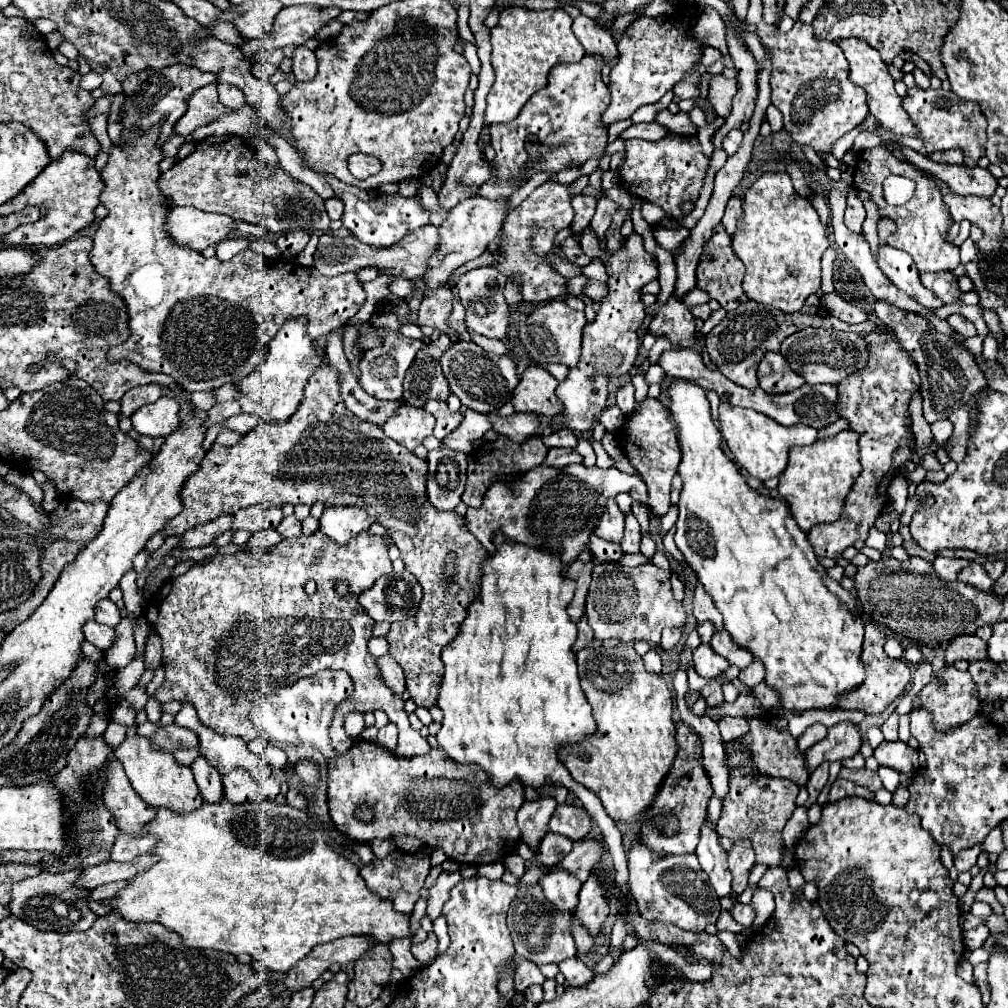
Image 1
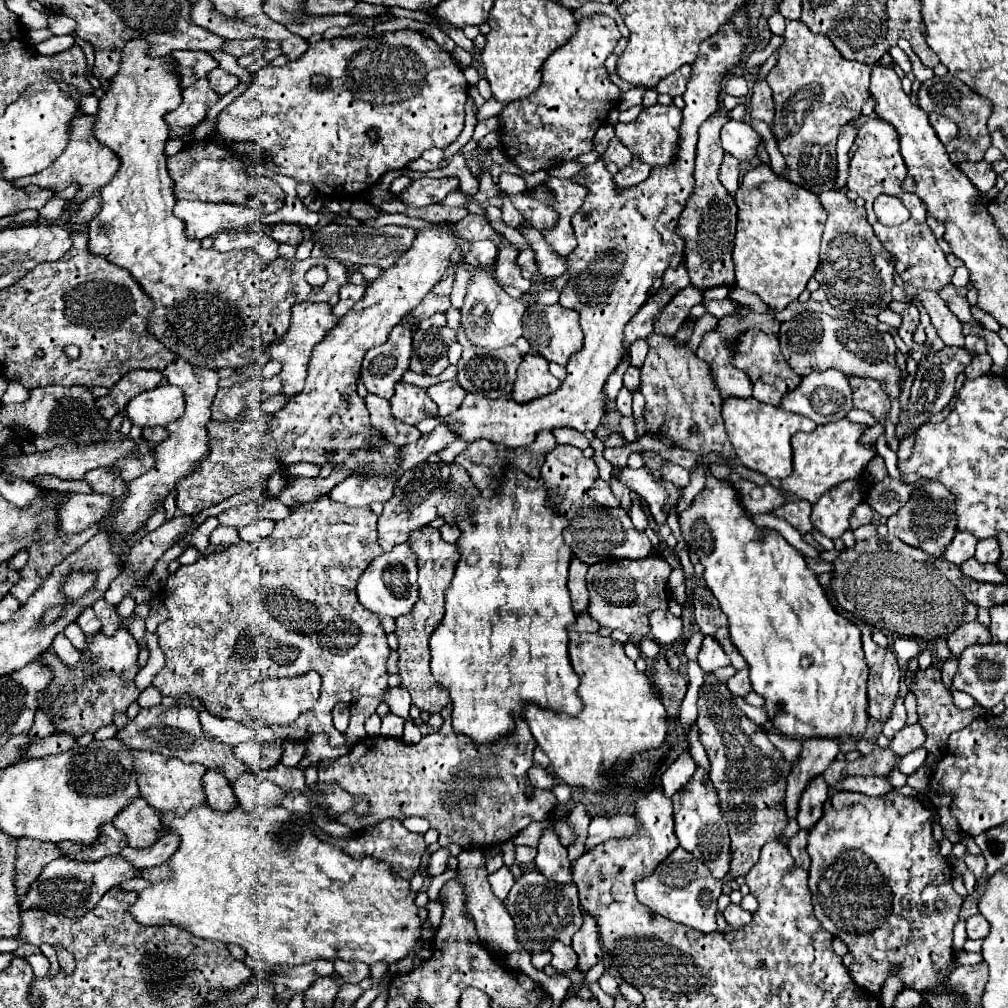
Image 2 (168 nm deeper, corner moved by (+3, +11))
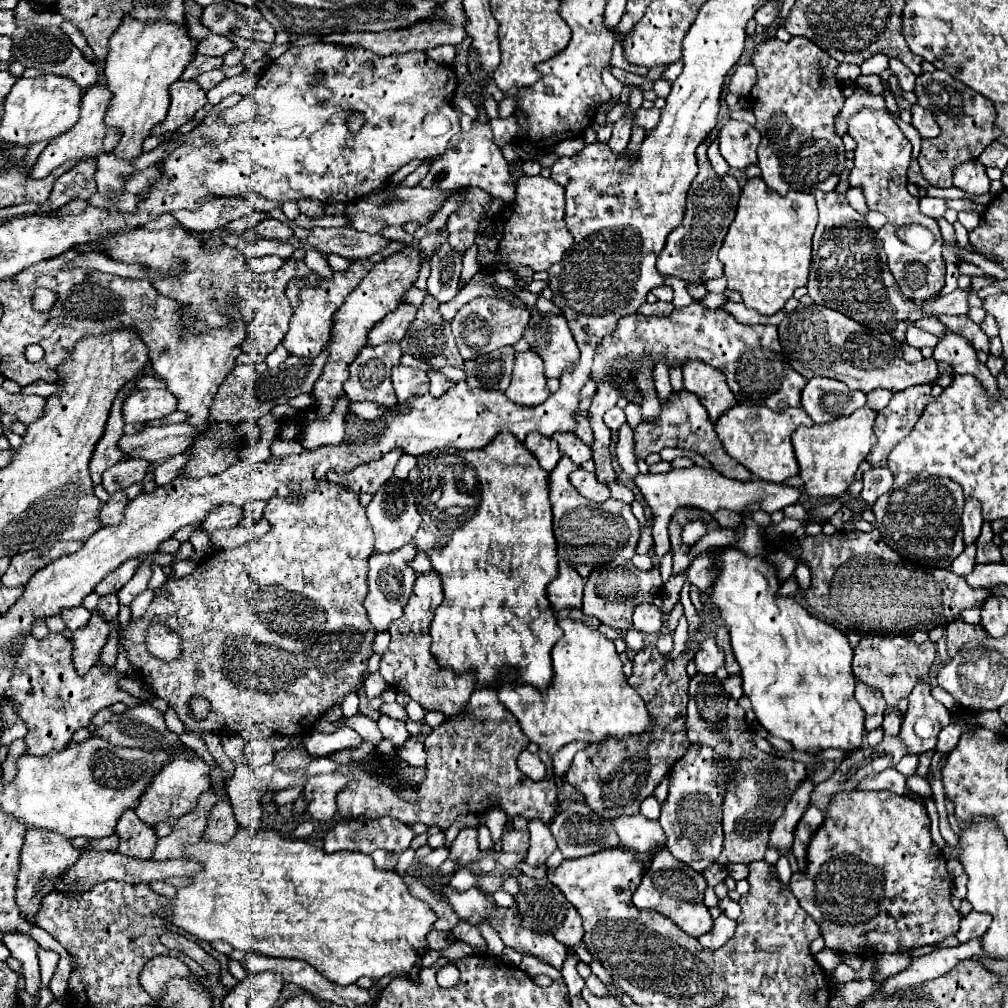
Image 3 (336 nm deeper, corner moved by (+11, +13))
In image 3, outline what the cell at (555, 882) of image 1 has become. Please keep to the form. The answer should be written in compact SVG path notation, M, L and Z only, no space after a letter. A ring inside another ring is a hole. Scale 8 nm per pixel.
M530 820L528 830L530 830L530 848L526 854L526 862L530 866L542 866L546 858L556 850L556 840L542 820Z

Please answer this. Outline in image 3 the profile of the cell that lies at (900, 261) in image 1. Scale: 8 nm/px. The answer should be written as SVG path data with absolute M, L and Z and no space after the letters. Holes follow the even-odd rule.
M946 328L946 332L938 340L938 346L934 348L932 358L950 364L954 368L954 374L976 374L978 380L984 384L984 388L988 388L988 392L992 392L992 396L996 396L996 390L998 390L996 378L990 374L986 364L978 362L976 350L970 340L958 336Z

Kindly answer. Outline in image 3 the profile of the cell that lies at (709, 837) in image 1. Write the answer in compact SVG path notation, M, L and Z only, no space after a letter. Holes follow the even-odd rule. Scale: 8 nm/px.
M692 744L670 770L670 792L662 802L660 826L666 834L666 846L684 864L704 872L722 852L722 768L714 762L716 754L708 746Z

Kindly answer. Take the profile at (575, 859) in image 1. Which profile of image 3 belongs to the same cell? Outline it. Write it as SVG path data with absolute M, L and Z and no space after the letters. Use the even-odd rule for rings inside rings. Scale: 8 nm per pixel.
M636 814L636 816L616 816L610 822L624 848L644 850L644 852L648 852L648 848L656 848L658 852L660 848L666 846L664 832L658 820L648 820Z

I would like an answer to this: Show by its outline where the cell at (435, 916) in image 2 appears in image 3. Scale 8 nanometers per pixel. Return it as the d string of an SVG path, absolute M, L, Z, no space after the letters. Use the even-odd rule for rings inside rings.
M464 828L458 832L456 840L450 846L450 858L456 862L458 868L466 868L472 862L478 860L478 842L476 842L476 830Z

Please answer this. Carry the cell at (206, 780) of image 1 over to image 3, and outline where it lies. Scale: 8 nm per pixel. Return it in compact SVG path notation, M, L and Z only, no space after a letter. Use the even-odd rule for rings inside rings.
M220 798L208 814L208 824L204 838L206 840L216 840L216 842L228 842L236 834L238 822L232 814L232 806L228 798Z

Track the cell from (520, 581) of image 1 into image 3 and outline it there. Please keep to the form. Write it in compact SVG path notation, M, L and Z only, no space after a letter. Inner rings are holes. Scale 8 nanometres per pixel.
M500 432L500 436L496 436L496 444L488 444L488 448L476 450L476 452L430 452L424 456L418 456L418 464L414 470L410 470L408 474L408 482L412 484L412 492L416 496L416 504L420 508L422 514L422 526L414 536L414 544L418 550L424 550L430 560L432 560L432 568L442 576L442 586L444 586L444 600L440 604L440 608L436 608L434 612L434 620L430 626L430 636L432 636L432 656L438 662L438 666L450 668L456 676L460 674L468 674L472 672L476 676L476 684L478 686L498 686L506 674L516 674L514 684L530 684L534 686L538 692L546 692L548 686L552 684L552 648L556 644L556 640L562 636L558 620L554 616L554 610L550 606L546 588L552 580L556 580L558 576L558 554L556 554L556 538L552 532L552 508L550 508L550 500L548 500L548 472L544 472L540 468L540 464L536 464L536 458L514 438L508 436L508 432ZM430 532L450 532L450 536L446 538L444 546L432 546L430 548Z

